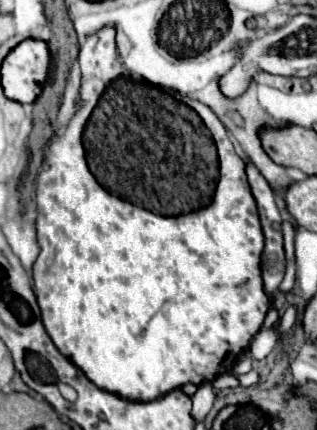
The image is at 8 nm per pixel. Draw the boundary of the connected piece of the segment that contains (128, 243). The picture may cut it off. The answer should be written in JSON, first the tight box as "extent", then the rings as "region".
{"extent":[32,26,274,402],"region":[[[104,26],[86,36],[80,46],[78,62],[82,68],[82,86],[77,101],[81,105],[66,126],[66,132],[58,140],[52,140],[50,168],[36,180],[36,228],[42,252],[34,264],[32,278],[44,328],[58,350],[100,390],[122,394],[122,398],[134,398],[134,402],[150,402],[150,398],[158,398],[158,394],[166,394],[166,390],[176,390],[188,382],[198,386],[214,380],[226,356],[238,358],[248,350],[252,338],[262,328],[266,312],[274,304],[274,296],[264,290],[262,282],[260,254],[264,250],[264,234],[256,200],[246,178],[246,162],[236,154],[226,128],[208,106],[198,100],[186,102],[198,112],[218,146],[220,182],[214,202],[208,208],[162,218],[114,198],[88,170],[82,132],[104,90],[124,76],[124,68],[116,62],[114,34],[114,26]]]}

